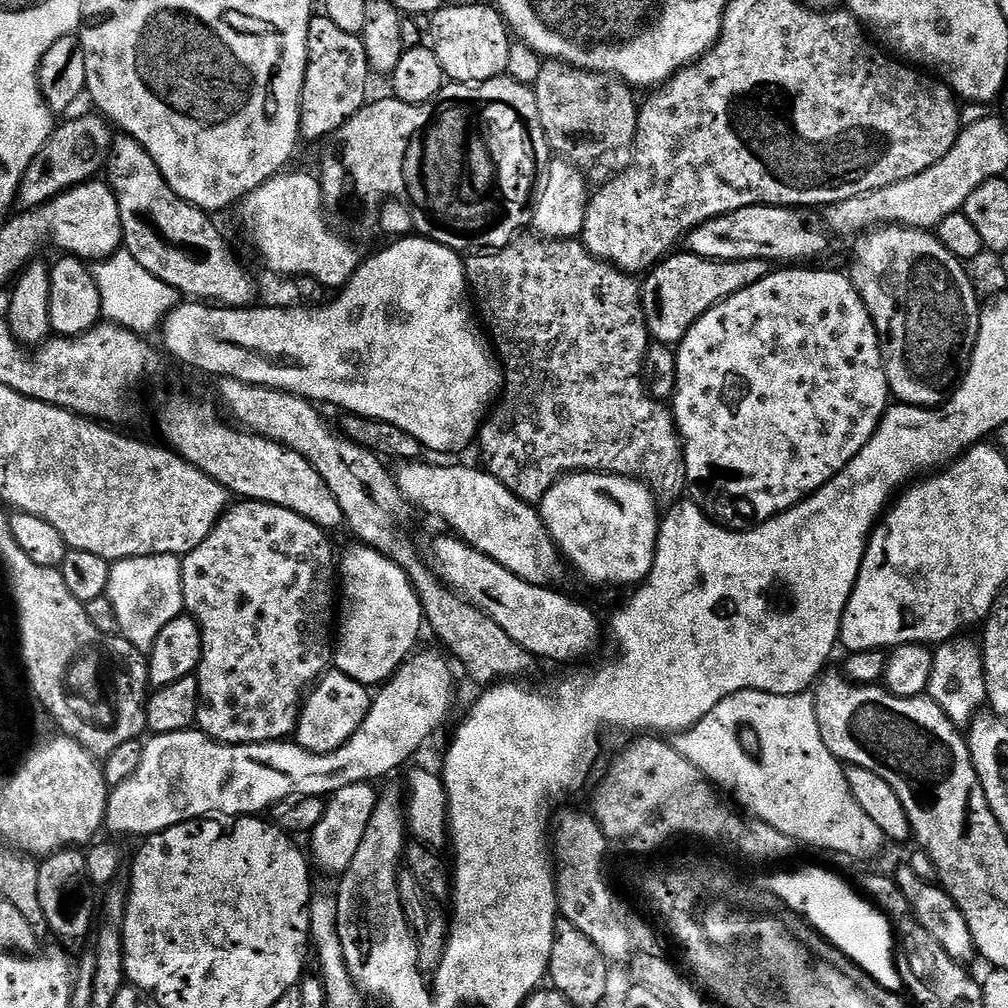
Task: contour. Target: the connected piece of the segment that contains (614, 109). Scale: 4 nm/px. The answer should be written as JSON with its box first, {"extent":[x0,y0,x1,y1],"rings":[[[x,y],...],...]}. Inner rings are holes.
{"extent":[534,62,638,186],"rings":[[[548,62],[538,75],[534,91],[538,102],[538,118],[542,118],[542,130],[546,130],[548,145],[559,159],[569,160],[596,186],[608,183],[613,176],[619,176],[628,167],[636,143],[638,111],[638,100],[632,97],[634,92],[629,85],[603,72],[586,72],[569,64]]]}

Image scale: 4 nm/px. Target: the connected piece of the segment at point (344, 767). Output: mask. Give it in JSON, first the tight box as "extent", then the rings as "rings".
{"extent":[324,652,454,786],"rings":[[[436,652],[415,653],[405,661],[396,675],[387,681],[371,699],[371,704],[365,720],[355,730],[343,746],[324,755],[324,764],[328,768],[340,768],[340,784],[350,786],[376,782],[408,761],[424,744],[424,742],[441,726],[447,718],[454,700],[454,672],[447,658]]]}

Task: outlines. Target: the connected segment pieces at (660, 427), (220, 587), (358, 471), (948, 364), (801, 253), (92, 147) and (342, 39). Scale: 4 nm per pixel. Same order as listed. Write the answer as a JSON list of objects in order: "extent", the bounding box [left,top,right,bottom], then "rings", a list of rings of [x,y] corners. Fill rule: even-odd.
[{"extent":[464,238,686,506],"rings":[[[517,238],[505,246],[501,252],[472,254],[464,265],[465,274],[475,307],[490,333],[495,355],[503,371],[503,389],[494,411],[484,420],[478,435],[478,447],[484,455],[483,467],[506,490],[510,490],[520,500],[533,506],[539,505],[543,497],[563,476],[573,472],[600,472],[617,474],[635,474],[651,488],[657,501],[676,502],[681,499],[686,485],[684,475],[684,450],[680,443],[680,433],[676,430],[676,418],[661,401],[653,399],[646,387],[645,360],[650,345],[648,327],[644,317],[644,297],[642,284],[635,275],[622,272],[615,264],[607,264],[605,260],[597,260],[588,253],[579,239],[549,240],[547,238]],[[636,436],[636,448],[644,455],[644,460],[636,456],[624,456],[628,443]]]},{"extent":[181,499,338,745],"rings":[[[241,499],[239,502],[233,503],[228,511],[220,517],[220,521],[217,522],[209,536],[193,552],[189,552],[187,556],[183,557],[181,580],[184,587],[184,607],[187,615],[194,617],[200,623],[200,632],[204,635],[204,653],[200,659],[200,666],[194,673],[197,682],[200,684],[200,705],[196,711],[196,724],[199,730],[212,740],[216,740],[220,744],[232,745],[270,743],[272,741],[287,741],[295,733],[296,726],[300,723],[302,705],[305,703],[306,693],[329,671],[330,665],[334,660],[334,625],[338,620],[338,564],[335,559],[332,561],[332,544],[328,541],[328,536],[329,533],[325,529],[319,528],[314,522],[310,522],[306,518],[302,518],[294,510],[283,508],[277,504],[264,504],[260,500]]]},{"extent":[219,378,390,500],"rings":[[[227,378],[221,379],[219,384],[220,396],[224,399],[229,414],[233,416],[231,419],[241,429],[285,444],[290,450],[302,454],[302,458],[306,458],[306,462],[310,462],[314,470],[318,470],[337,500],[344,500],[355,493],[361,487],[360,480],[381,482],[390,475],[389,469],[384,469],[385,461],[372,449],[354,443],[347,435],[340,433],[339,436],[320,417],[321,409],[313,401],[295,396],[293,392],[279,392],[277,388],[263,388]]]},{"extent":[854,226,982,410],"rings":[[[892,226],[887,230],[876,230],[871,234],[865,235],[860,242],[861,244],[856,248],[854,283],[860,289],[862,302],[869,314],[872,315],[872,321],[876,323],[876,333],[880,335],[880,349],[884,355],[884,369],[886,370],[886,378],[888,379],[888,391],[901,404],[912,404],[915,408],[925,410],[935,409],[949,399],[950,393],[957,387],[958,381],[967,372],[968,365],[972,363],[974,346],[978,342],[978,334],[980,333],[982,300],[976,297],[976,288],[972,285],[972,280],[968,277],[967,270],[964,269],[967,267],[954,254],[950,254],[950,250],[946,250],[946,246],[942,246],[940,239],[931,231]]]},{"extent":[686,204,829,266],"rings":[[[755,204],[728,216],[715,216],[713,220],[707,220],[688,233],[686,248],[693,256],[701,256],[707,260],[766,260],[772,266],[800,266],[805,262],[816,262],[812,260],[818,259],[827,250],[829,237],[823,231],[820,233],[818,229],[811,228],[798,213],[796,208]]]},{"extent":[18,115,114,209],"rings":[[[91,115],[68,120],[61,128],[60,125],[53,127],[52,137],[42,146],[34,162],[30,162],[20,184],[18,204],[21,209],[40,208],[69,188],[95,181],[99,177],[96,175],[105,171],[108,157],[112,155],[114,128],[105,117]]]},{"extent":[300,14,370,141],"rings":[[[323,14],[313,15],[308,31],[308,65],[300,103],[300,135],[306,141],[324,140],[327,136],[335,137],[345,122],[352,120],[354,114],[364,109],[368,96],[368,76],[370,69],[366,58],[366,46],[357,34],[346,34],[335,22]]]}]

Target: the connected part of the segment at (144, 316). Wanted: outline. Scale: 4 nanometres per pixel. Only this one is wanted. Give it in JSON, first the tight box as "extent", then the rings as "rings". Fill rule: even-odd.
{"extent":[95,250,178,334],"rings":[[[121,250],[115,256],[99,261],[95,265],[96,281],[98,282],[98,290],[102,294],[102,316],[105,321],[118,324],[121,328],[128,328],[132,332],[141,334],[149,334],[161,327],[168,318],[168,313],[176,307],[178,303],[178,294],[170,286],[166,286],[166,282],[162,282],[158,278],[154,278],[154,274],[150,274],[146,270],[146,266],[138,266],[138,262],[133,258],[127,250]]]}

